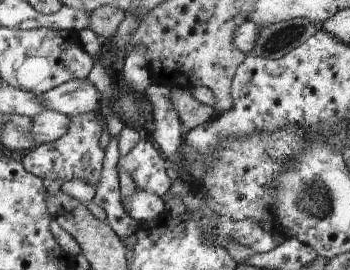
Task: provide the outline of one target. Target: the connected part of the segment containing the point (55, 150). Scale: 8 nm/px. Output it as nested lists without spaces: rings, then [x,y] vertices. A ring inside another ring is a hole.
[[[97,112],[71,116],[67,132],[62,137],[36,146],[24,157],[22,165],[26,171],[42,178],[47,184],[56,179],[69,183],[74,178],[82,179],[86,183],[85,186],[87,185],[87,191],[92,193],[100,181],[102,161],[104,161],[104,150],[98,144],[103,127],[100,126],[97,118]]]

